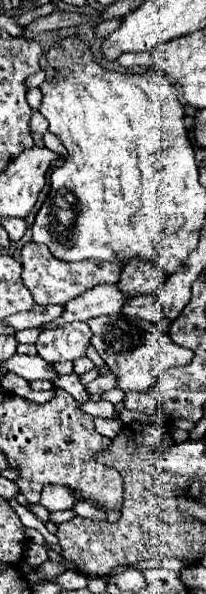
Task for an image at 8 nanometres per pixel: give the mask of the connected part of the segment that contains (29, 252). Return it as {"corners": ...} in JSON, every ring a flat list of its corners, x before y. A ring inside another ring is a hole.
{"corners":[[29,242,21,250,21,264,23,264,23,284,33,294,37,304,65,304,67,300,99,286,99,284,117,284,123,266,109,264,99,260,83,260,83,262,61,262,51,256,47,246]]}

